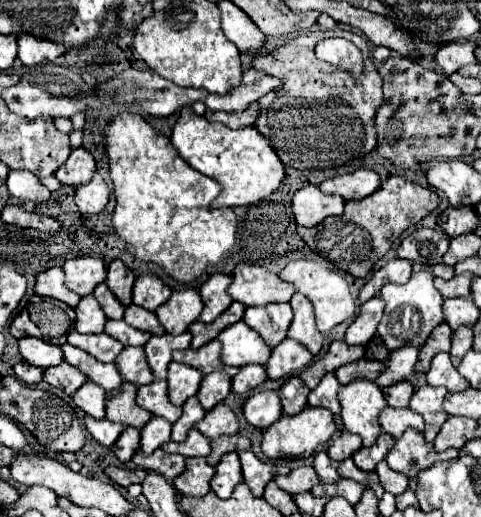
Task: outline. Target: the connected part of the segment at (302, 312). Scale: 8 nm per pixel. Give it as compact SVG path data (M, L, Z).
M296 292L290 300L290 306L294 310L294 320L290 324L288 336L306 344L308 350L312 350L312 354L318 354L322 348L322 332L316 328L316 316L314 316L314 308L310 304L310 300Z

